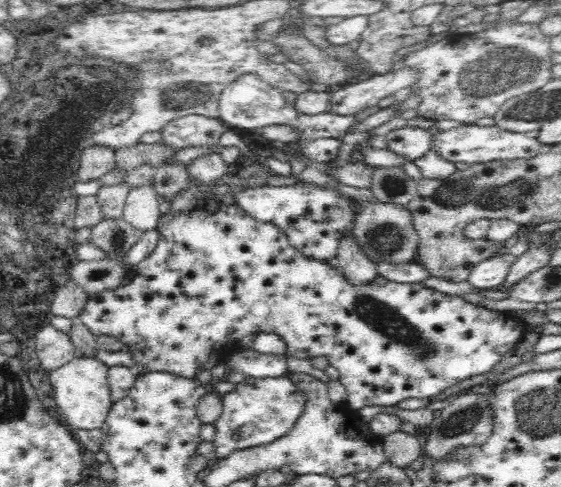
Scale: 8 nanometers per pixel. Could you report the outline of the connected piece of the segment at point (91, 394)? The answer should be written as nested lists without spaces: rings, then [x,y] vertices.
[[[75,357],[68,364],[52,370],[48,378],[52,384],[58,413],[66,419],[66,425],[73,430],[101,429],[113,405],[108,382],[109,367],[95,358]]]

